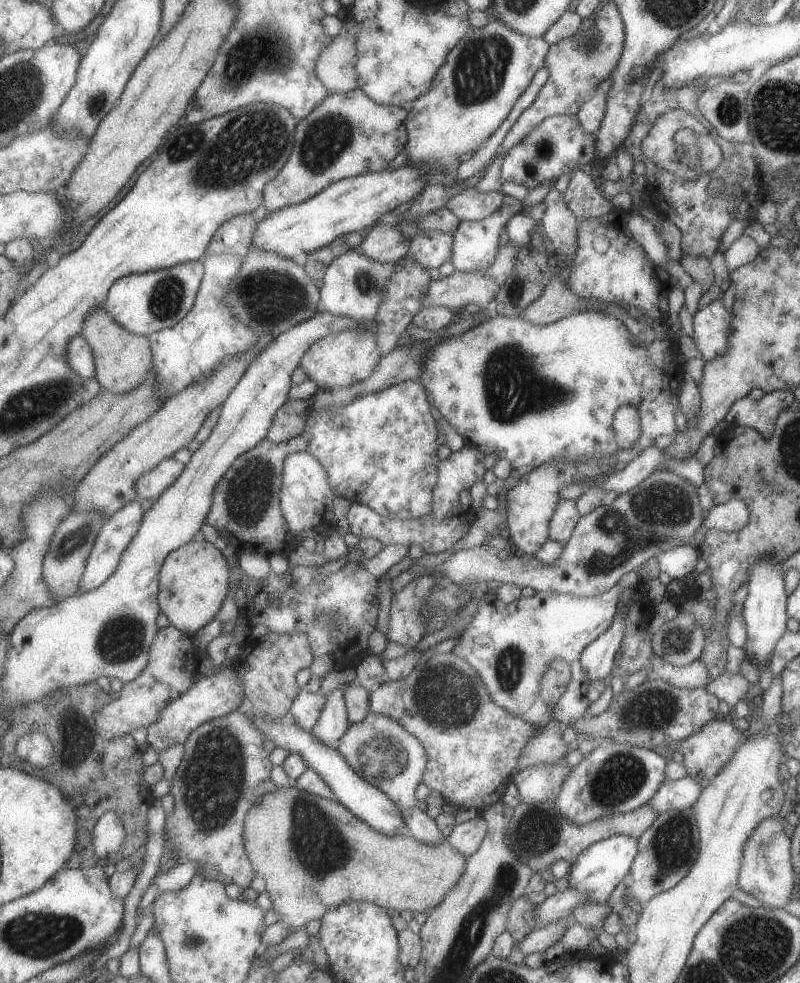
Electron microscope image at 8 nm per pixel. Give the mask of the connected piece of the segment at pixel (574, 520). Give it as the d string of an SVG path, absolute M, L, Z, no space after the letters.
M561 498L551 520L550 539L565 544L569 543L580 519L582 519L582 515L578 510L578 502L574 499Z

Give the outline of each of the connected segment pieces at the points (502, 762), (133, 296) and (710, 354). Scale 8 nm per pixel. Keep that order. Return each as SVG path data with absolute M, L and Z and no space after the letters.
M453 650L449 653L436 653L432 655L422 666L417 666L409 678L398 681L390 680L389 682L382 684L375 692L371 692L371 698L369 698L369 700L371 700L372 712L393 717L394 720L397 720L409 733L418 737L419 741L426 746L429 761L424 776L424 784L432 791L438 791L440 794L443 794L443 797L449 804L454 803L462 810L473 809L482 813L488 805L494 804L496 801L501 801L503 794L505 794L505 790L507 790L508 784L510 784L511 779L513 778L511 772L513 772L513 768L518 767L527 744L530 744L531 740L534 740L543 732L537 725L524 720L522 717L514 716L513 713L508 712L506 709L503 709L501 705L497 704L490 696L486 682L479 675L479 672L469 661L459 657Z
M191 261L155 272L124 276L111 288L105 310L129 332L149 338L154 333L173 328L186 318L196 305L205 273L204 262Z
M721 299L699 308L693 318L693 336L695 347L701 353L702 360L711 361L715 356L724 354L727 349L729 320L731 311L723 308Z

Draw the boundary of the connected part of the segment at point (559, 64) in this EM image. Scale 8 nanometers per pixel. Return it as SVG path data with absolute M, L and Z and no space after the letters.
M609 1L598 8L592 26L592 35L595 43L593 54L589 54L589 47L585 42L575 40L573 37L567 38L559 43L551 45L550 54L547 56L547 67L551 75L548 84L541 90L537 101L522 116L513 128L503 145L496 153L498 156L507 154L531 132L539 127L547 118L556 115L577 115L583 104L592 98L595 88L609 78L617 67L623 44L625 41L624 25L621 21L619 12L612 1Z

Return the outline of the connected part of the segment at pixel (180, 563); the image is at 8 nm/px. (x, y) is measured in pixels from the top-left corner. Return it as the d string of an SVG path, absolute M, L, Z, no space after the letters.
M195 542L180 546L171 552L162 566L160 607L166 618L179 630L196 635L213 619L217 618L229 594L231 565L227 557L211 542Z

